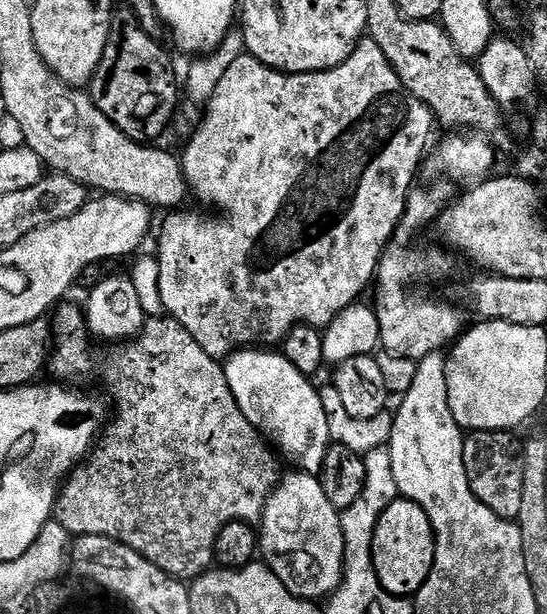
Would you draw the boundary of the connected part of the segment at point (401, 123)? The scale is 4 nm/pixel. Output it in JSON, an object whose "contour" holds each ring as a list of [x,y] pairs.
{"contour":[[[365,36],[358,42],[353,54],[343,64],[334,69],[320,70],[314,74],[283,74],[264,66],[258,58],[244,52],[235,60],[231,68],[219,81],[214,95],[204,107],[205,119],[185,146],[185,154],[180,155],[181,167],[185,173],[188,189],[201,202],[214,202],[221,206],[225,218],[200,218],[197,214],[170,213],[169,219],[161,226],[161,243],[155,257],[159,264],[159,294],[165,305],[165,314],[174,318],[207,352],[207,356],[226,360],[242,348],[273,348],[284,343],[285,338],[297,326],[324,328],[331,325],[335,316],[348,306],[354,305],[365,289],[374,285],[377,268],[381,265],[381,255],[386,253],[390,242],[394,241],[397,226],[405,214],[405,205],[414,189],[413,177],[421,166],[421,157],[429,146],[429,138],[435,127],[435,119],[421,100],[416,100],[407,92],[399,76],[391,68],[383,50],[372,38]]]}

